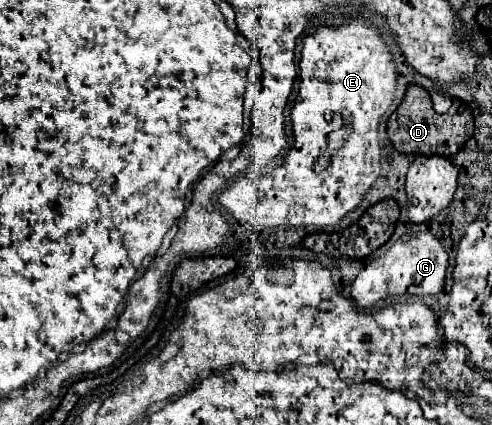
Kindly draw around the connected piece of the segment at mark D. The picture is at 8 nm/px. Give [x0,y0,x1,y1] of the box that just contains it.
[388,83,474,157]

